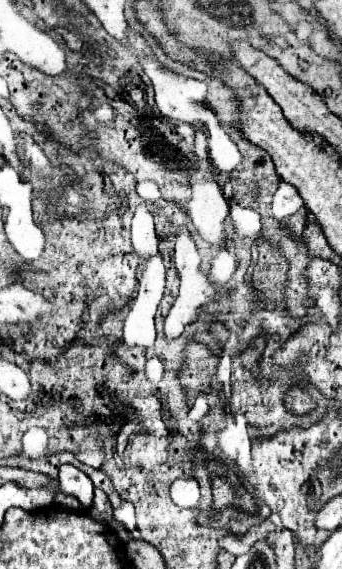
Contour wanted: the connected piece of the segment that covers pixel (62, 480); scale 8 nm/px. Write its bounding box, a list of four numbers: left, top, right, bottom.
[59,466,93,510]

